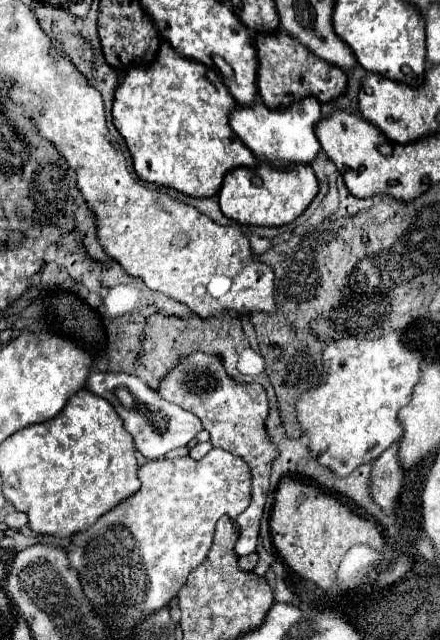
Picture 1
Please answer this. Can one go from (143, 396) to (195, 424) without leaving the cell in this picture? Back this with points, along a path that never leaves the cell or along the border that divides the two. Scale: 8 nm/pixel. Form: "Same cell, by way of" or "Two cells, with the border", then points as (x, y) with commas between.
Same cell, by way of (167, 408)

